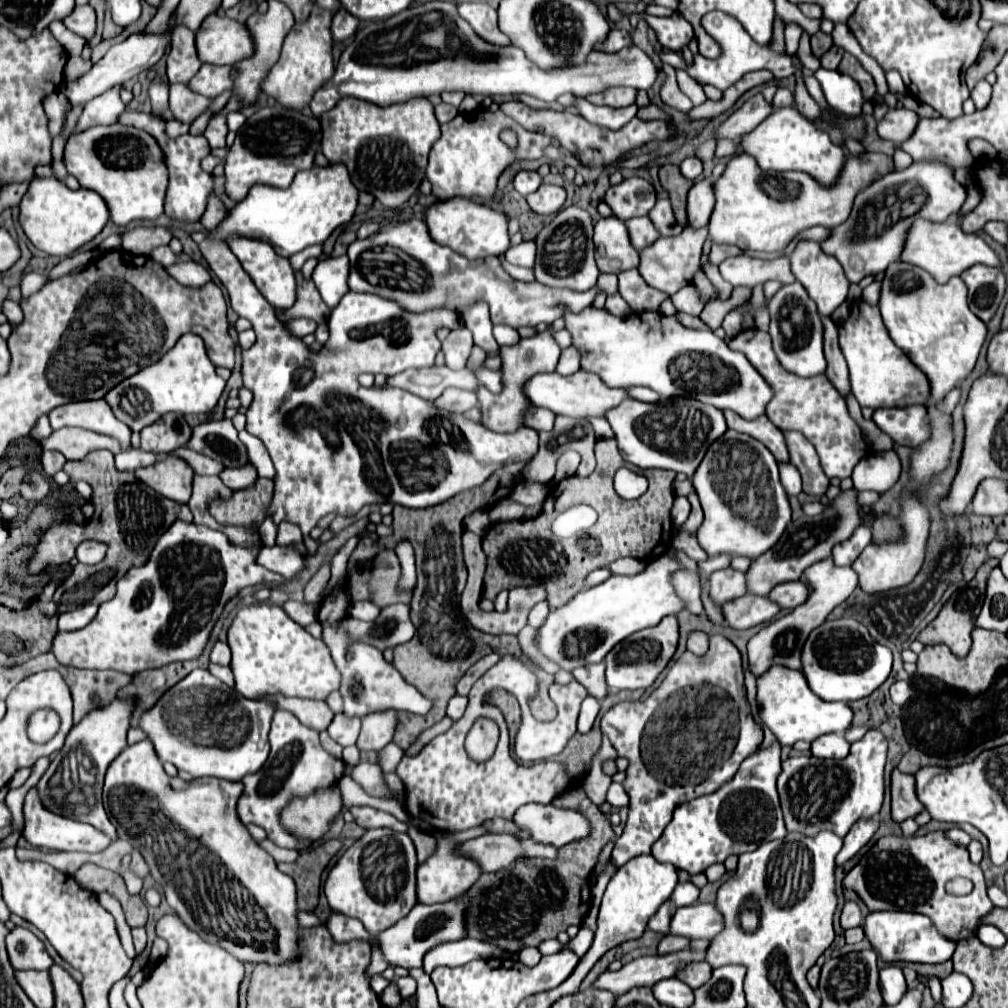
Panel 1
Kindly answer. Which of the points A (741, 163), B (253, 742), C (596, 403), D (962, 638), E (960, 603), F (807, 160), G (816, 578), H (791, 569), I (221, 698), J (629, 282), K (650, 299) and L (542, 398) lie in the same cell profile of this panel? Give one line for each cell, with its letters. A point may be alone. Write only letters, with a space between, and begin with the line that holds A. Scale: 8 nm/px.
A
B I
C L
D E
F
G
H
J K

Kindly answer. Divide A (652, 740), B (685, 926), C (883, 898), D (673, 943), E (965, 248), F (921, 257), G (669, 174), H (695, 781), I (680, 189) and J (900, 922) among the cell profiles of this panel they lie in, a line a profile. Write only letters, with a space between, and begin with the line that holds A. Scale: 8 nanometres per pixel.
A H
B
C
D
E F
G I
J

